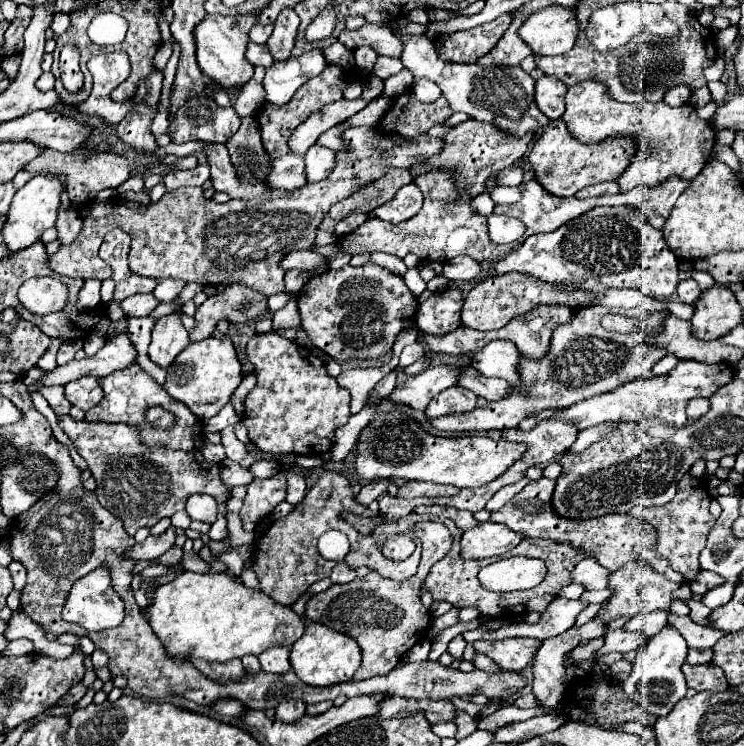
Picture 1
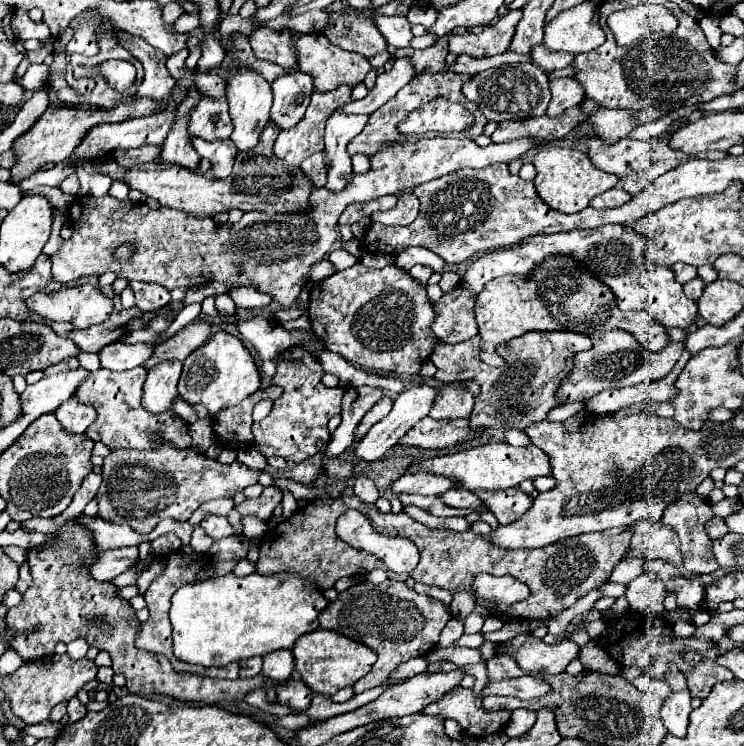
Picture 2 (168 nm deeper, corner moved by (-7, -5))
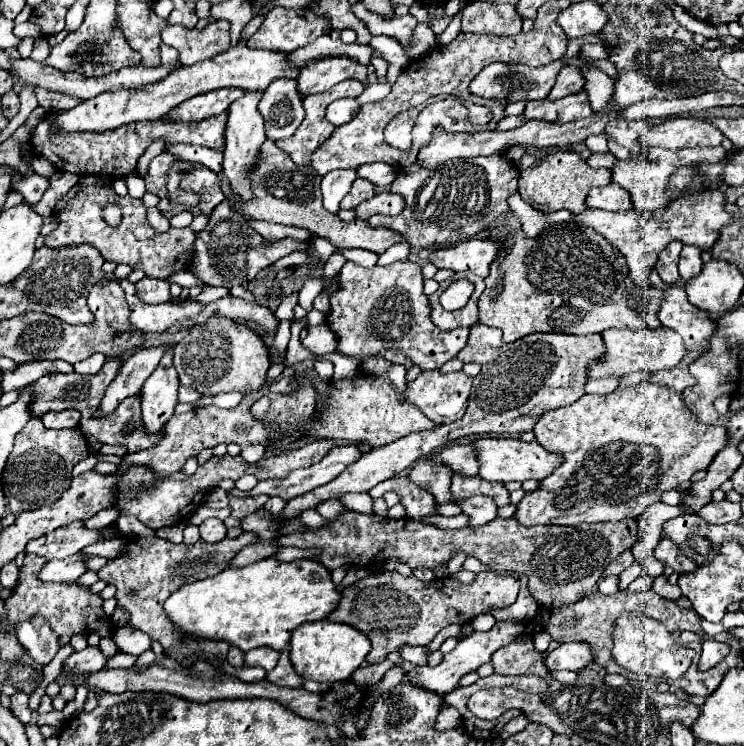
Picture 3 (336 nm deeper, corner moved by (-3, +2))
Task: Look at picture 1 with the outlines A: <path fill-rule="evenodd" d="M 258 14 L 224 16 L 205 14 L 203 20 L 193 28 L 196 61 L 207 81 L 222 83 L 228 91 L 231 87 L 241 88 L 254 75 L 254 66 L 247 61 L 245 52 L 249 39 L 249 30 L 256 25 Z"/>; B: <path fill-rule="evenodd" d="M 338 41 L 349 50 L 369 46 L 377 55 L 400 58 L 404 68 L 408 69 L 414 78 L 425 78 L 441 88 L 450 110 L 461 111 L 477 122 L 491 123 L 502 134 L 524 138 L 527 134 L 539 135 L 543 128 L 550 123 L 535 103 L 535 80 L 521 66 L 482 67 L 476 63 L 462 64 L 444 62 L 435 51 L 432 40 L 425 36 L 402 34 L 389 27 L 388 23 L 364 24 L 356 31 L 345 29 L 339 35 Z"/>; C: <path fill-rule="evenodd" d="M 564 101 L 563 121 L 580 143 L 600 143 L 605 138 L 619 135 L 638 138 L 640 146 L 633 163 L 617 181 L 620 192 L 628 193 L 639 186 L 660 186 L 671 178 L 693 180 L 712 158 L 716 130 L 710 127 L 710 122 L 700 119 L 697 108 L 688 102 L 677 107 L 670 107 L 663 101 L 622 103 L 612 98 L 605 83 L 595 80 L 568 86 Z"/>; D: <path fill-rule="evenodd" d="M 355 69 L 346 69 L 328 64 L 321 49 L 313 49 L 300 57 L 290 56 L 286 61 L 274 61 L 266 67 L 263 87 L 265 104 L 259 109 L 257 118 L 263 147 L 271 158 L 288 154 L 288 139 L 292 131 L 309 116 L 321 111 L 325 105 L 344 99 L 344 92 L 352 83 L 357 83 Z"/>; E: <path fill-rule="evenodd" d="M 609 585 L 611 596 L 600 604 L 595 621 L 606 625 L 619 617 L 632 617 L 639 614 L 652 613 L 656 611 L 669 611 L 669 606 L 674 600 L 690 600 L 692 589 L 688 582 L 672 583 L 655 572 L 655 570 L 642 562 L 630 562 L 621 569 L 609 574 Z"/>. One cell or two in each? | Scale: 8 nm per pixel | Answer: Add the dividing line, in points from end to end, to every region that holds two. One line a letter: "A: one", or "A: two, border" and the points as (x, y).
A: one
B: two, border (395, 31), (403, 43), (403, 52), (400, 57)
C: one
D: two, border (328, 64), (318, 74), (309, 78), (286, 103), (266, 102)
E: one

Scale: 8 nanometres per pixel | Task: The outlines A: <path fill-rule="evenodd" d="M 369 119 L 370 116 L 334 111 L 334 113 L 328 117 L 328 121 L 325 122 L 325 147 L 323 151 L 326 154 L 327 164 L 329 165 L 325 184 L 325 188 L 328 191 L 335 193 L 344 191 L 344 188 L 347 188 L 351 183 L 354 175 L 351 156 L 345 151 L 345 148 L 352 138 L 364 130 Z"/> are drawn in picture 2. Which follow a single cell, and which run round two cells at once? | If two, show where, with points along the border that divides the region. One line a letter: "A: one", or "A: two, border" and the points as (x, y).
A: one

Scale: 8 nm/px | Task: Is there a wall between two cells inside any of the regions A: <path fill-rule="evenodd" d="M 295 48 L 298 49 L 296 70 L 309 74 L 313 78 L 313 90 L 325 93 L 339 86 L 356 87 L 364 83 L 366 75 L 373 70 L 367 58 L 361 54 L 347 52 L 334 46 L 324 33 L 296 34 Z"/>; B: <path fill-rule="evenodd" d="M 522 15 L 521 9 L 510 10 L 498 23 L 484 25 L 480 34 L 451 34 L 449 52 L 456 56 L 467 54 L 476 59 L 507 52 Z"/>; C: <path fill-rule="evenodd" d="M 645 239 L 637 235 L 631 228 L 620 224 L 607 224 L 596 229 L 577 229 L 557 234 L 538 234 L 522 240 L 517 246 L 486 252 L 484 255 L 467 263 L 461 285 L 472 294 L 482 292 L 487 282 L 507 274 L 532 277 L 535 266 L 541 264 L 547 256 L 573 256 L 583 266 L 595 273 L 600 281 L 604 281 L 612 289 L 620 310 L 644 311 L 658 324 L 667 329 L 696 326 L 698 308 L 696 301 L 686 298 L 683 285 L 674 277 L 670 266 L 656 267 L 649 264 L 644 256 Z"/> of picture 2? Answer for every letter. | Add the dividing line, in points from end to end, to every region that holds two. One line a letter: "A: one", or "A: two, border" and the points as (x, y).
A: one
B: one
C: one

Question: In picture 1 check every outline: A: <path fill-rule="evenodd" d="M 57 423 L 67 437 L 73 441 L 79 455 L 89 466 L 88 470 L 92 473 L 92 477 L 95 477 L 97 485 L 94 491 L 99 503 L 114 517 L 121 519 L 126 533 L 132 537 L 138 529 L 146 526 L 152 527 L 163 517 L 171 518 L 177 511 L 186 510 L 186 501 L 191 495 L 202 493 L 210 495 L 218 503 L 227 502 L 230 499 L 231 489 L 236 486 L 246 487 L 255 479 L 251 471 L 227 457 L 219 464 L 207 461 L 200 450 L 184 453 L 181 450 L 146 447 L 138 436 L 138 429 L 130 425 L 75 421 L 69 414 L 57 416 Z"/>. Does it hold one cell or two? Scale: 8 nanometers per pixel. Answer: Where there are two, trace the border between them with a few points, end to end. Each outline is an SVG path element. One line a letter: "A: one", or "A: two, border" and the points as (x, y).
A: two, border (220, 464), (218, 471), (219, 479), (230, 489)

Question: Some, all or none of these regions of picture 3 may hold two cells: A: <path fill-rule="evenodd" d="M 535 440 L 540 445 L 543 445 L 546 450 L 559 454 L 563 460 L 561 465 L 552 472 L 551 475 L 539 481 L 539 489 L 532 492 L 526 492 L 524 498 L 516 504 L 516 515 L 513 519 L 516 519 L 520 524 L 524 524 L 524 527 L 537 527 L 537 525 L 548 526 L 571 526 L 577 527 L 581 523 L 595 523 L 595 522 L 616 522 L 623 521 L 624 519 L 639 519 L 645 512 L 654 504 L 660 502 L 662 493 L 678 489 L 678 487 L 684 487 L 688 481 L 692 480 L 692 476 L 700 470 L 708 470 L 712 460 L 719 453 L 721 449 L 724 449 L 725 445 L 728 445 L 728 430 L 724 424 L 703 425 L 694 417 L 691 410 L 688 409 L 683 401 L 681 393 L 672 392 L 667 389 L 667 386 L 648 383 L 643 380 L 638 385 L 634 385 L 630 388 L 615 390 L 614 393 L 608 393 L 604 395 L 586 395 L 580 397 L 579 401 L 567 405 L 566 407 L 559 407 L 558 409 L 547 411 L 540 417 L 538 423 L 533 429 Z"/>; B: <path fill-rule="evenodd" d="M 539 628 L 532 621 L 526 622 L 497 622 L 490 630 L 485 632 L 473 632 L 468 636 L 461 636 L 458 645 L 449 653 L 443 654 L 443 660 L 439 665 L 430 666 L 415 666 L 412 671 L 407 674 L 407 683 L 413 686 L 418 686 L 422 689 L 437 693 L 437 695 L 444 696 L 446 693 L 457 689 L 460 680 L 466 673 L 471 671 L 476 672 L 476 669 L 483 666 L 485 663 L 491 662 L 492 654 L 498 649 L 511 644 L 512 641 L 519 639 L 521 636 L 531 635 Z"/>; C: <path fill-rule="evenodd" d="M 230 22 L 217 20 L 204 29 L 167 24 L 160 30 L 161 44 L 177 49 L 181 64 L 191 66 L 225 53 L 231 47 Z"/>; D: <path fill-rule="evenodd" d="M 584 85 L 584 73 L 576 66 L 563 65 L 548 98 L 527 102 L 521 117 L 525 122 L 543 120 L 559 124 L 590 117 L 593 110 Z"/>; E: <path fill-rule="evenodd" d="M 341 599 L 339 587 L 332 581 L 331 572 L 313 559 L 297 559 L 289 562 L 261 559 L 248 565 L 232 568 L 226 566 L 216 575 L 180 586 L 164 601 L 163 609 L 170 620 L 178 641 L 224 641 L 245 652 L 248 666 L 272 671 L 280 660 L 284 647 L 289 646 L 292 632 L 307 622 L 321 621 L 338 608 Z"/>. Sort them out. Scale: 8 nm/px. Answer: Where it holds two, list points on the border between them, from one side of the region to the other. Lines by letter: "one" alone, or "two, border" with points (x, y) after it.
A: one
B: one
C: one
D: two, border (582, 90), (556, 99), (548, 98)
E: two, border (245, 652), (255, 646), (263, 645), (277, 649), (280, 652)

